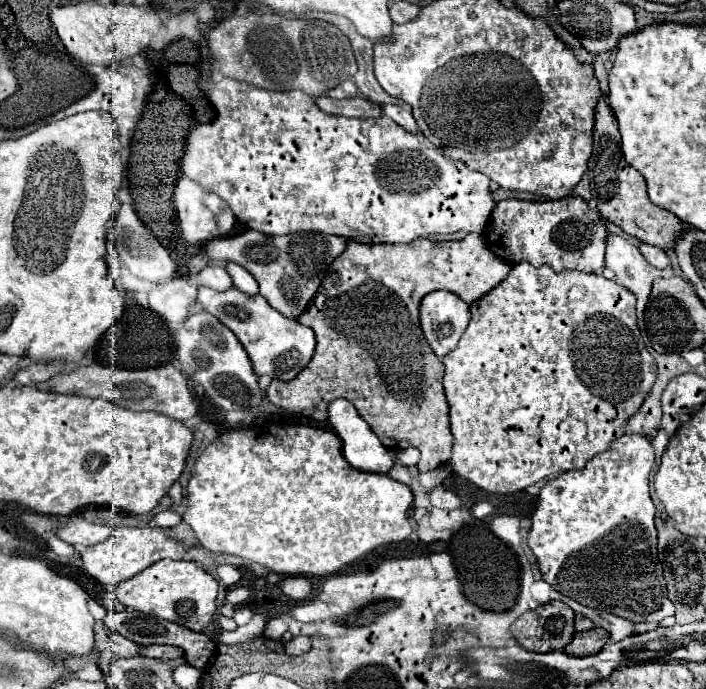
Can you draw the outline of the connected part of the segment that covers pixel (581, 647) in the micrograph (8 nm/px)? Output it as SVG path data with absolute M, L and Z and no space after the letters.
M593 628L587 632L577 632L573 642L565 648L565 652L571 656L589 656L589 654L597 654L607 642L609 642L607 630Z

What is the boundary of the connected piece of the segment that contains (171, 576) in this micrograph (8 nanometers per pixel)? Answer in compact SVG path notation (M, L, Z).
M159 560L137 576L121 582L117 588L117 598L137 612L153 612L157 618L175 622L195 632L203 632L213 622L217 612L217 580L195 562Z

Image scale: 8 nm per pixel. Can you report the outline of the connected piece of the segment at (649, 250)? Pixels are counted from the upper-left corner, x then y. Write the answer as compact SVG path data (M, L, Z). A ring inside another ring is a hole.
M639 244L639 250L641 250L641 254L647 258L647 262L649 262L651 266L655 266L655 268L659 268L659 270L671 268L671 262L669 262L667 254L665 254L661 248L651 246L651 244Z

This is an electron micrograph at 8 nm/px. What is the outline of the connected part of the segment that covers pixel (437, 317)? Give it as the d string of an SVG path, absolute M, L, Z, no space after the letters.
M431 292L421 300L421 330L433 348L443 358L455 350L463 330L469 322L469 306L453 292Z

